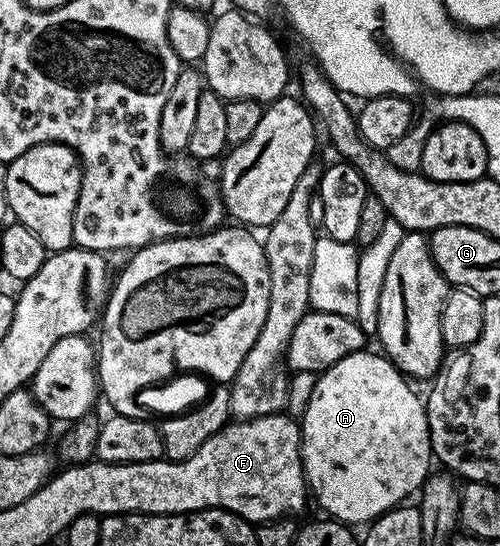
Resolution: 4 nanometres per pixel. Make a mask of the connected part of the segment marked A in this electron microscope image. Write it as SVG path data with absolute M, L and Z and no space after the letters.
M363 349L352 353L348 357L344 357L340 361L336 361L336 365L332 365L328 370L321 372L316 381L316 389L312 389L312 397L308 397L308 405L304 409L304 413L300 416L300 430L302 432L302 468L306 474L306 486L318 498L318 503L327 511L331 520L344 523L347 525L355 525L354 523L369 524L371 521L383 515L391 507L397 507L410 494L417 492L422 484L426 481L427 472L425 470L418 471L415 475L405 475L404 472L394 472L390 467L426 467L432 463L432 455L430 450L430 437L427 434L428 428L426 422L426 409L423 400L418 399L418 395L413 391L411 380L403 375L385 354L377 353L373 355L370 349Z

